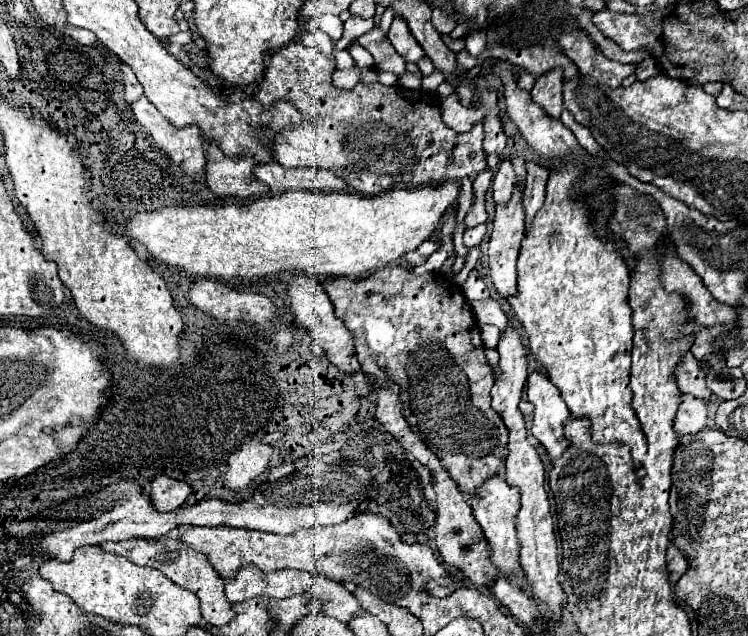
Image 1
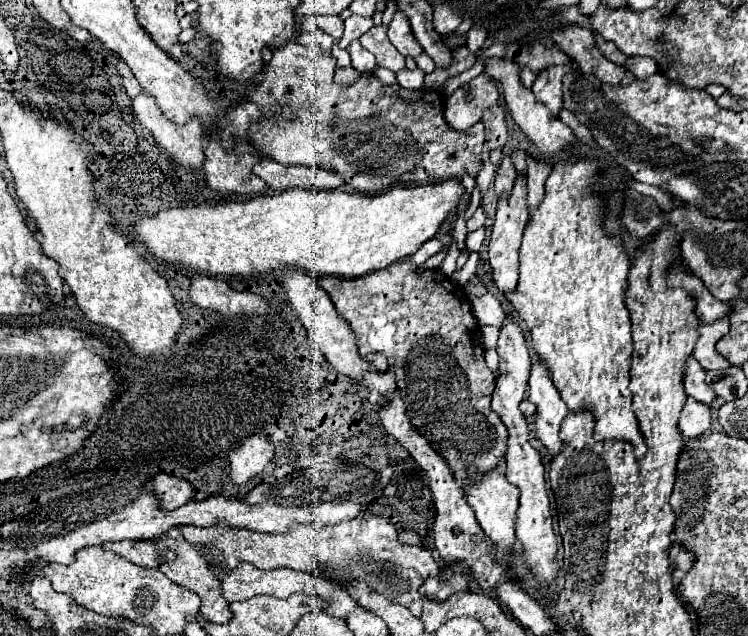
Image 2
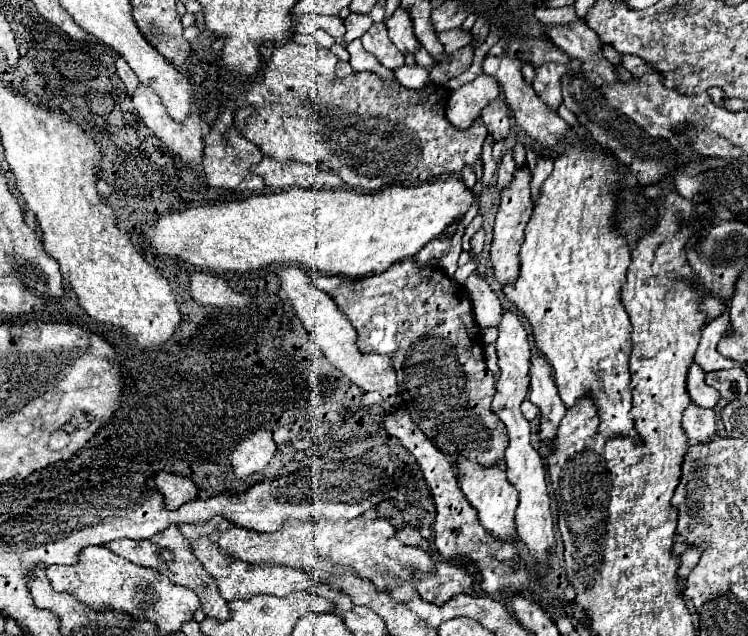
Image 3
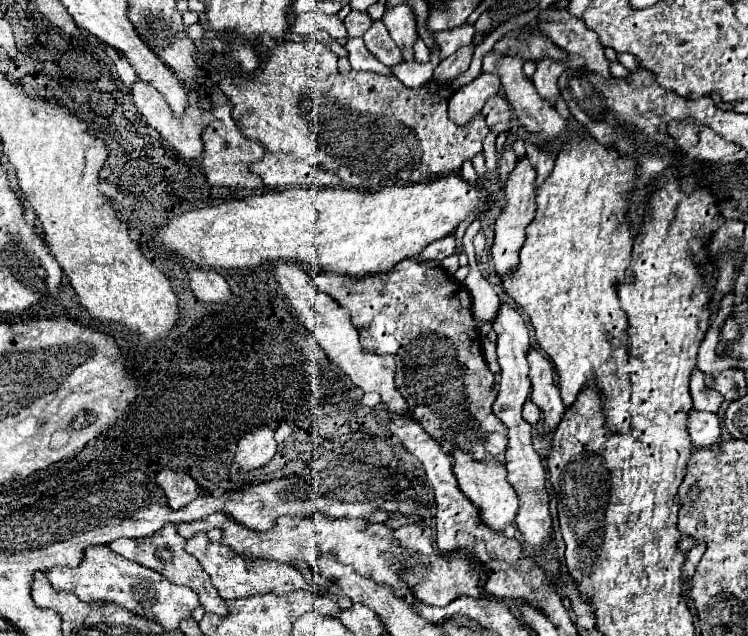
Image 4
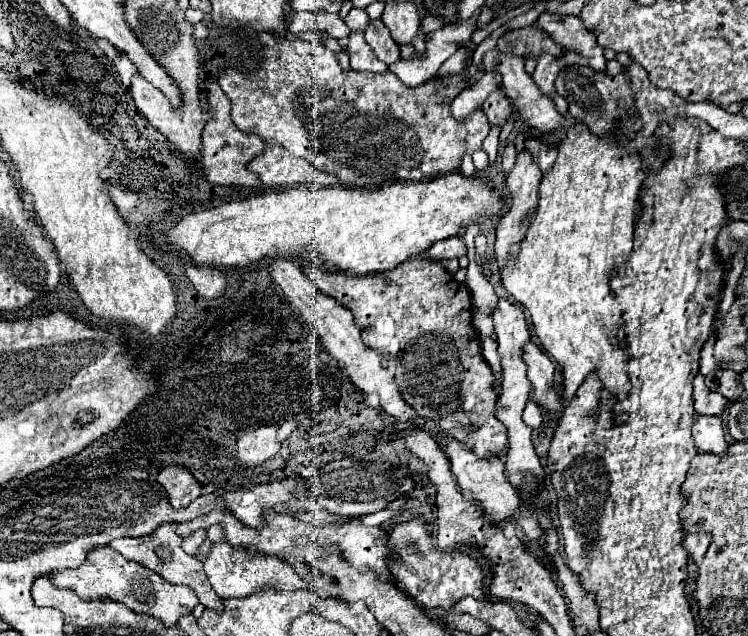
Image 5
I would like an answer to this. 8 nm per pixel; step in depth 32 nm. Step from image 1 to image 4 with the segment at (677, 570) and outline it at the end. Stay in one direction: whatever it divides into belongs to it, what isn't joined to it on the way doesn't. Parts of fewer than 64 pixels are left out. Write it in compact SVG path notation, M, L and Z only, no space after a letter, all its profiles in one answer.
M682 538L680 544L678 544L678 548L680 548L680 550L684 552L684 556L686 556L684 568L682 568L684 578L690 578L690 576L694 574L696 566L698 566L698 562L700 562L704 550L706 550L706 544L704 544L704 542L694 542L694 540L690 540L690 538Z

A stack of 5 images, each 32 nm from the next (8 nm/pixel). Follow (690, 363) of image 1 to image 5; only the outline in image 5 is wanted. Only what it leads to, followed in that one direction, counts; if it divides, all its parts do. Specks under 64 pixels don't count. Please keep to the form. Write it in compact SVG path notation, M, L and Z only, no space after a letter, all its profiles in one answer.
M696 374L696 380L692 382L692 388L694 388L694 408L696 408L696 412L710 414L710 416L722 414L722 408L728 400L722 394L706 388L702 374Z

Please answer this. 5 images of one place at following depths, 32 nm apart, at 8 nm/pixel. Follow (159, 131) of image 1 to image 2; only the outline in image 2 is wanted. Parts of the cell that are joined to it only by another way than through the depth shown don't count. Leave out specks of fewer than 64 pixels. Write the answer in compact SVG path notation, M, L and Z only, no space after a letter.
M142 92L134 102L132 108L136 112L136 118L142 126L148 126L154 140L172 156L174 162L184 166L186 170L202 168L204 164L204 130L202 124L194 118L184 126L176 126L162 114L160 108L156 108L152 96Z

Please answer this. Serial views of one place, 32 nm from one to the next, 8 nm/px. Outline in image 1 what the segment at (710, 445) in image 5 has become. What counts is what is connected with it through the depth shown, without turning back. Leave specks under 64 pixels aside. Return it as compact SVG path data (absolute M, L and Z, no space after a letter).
M680 394L680 398L682 398L682 402L676 412L674 430L680 434L694 434L702 426L706 426L708 412L706 412L704 400L696 400L694 396L688 396L688 394Z

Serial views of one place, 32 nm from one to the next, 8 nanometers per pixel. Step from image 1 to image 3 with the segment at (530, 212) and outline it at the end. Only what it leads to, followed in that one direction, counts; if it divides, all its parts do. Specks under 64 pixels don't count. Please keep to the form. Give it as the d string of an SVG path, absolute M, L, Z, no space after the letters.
M530 148L526 150L526 164L532 172L532 204L538 202L538 196L540 196L540 188L544 184L544 180L550 176L552 172L552 160L550 158L544 158L544 156L538 156L536 152L532 152Z

